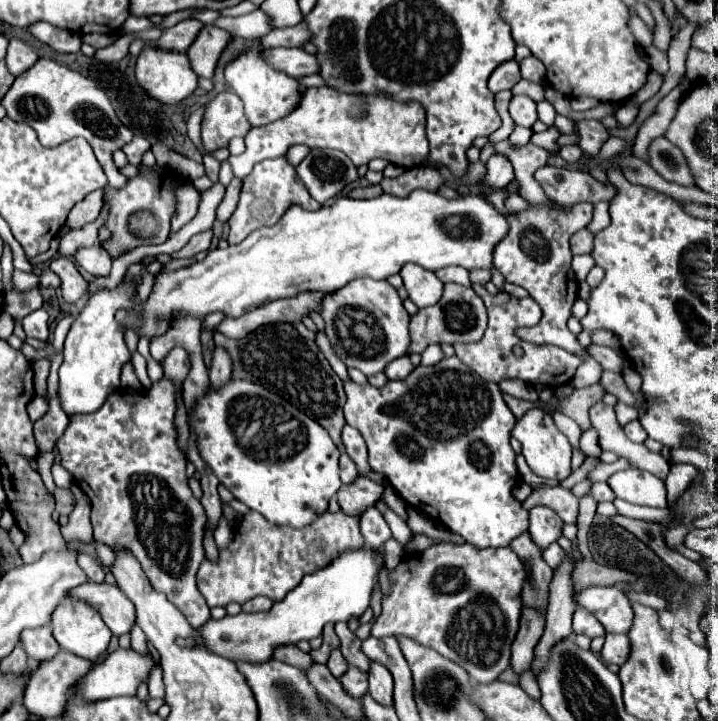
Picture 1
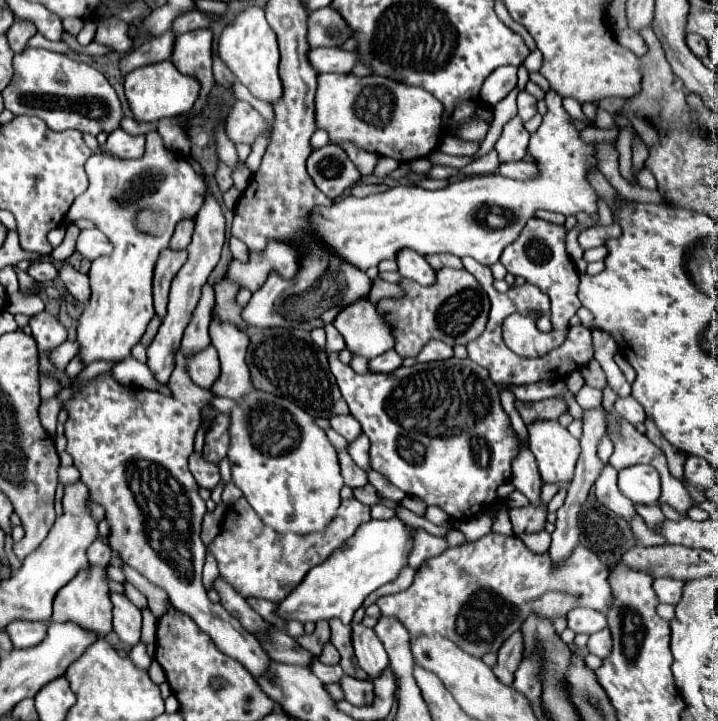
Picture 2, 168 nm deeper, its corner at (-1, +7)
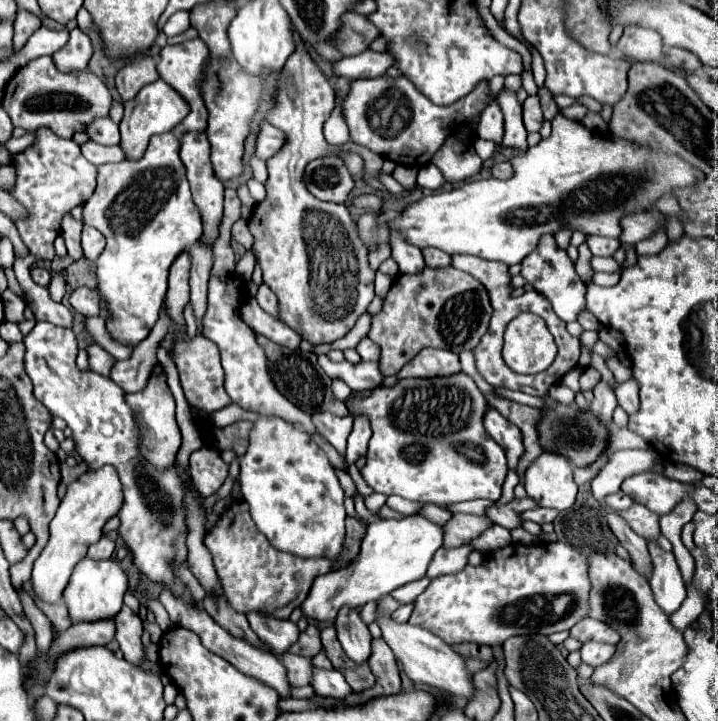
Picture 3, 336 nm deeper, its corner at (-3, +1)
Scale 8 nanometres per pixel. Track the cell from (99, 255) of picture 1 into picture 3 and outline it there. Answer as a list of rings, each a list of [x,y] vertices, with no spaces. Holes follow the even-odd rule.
[[[84,227],[82,231],[82,251],[88,261],[96,261],[104,251],[104,235],[94,227]]]

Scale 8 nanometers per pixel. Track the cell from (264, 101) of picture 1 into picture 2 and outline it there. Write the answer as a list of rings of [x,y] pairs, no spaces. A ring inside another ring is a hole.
[[[246,7],[244,11],[240,11],[238,17],[224,27],[218,41],[218,51],[222,61],[232,69],[236,79],[250,89],[252,95],[268,103],[276,101],[282,95],[282,83],[278,77],[280,53],[276,33],[268,25],[262,7]]]

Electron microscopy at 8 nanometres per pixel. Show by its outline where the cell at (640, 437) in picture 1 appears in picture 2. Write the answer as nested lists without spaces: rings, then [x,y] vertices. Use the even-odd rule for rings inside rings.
[[[632,395],[618,399],[614,407],[616,407],[616,411],[618,411],[626,421],[630,421],[632,425],[634,425],[634,423],[642,423],[642,421],[646,419],[642,405],[640,405]]]

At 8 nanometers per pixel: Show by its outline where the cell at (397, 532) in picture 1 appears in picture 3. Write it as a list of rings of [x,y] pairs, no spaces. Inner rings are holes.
[[[462,545],[462,547],[454,547],[454,549],[446,549],[440,547],[432,559],[432,563],[428,565],[426,577],[434,579],[438,575],[446,575],[446,573],[456,573],[460,571],[466,563],[468,563],[468,553],[472,551],[470,545]]]

